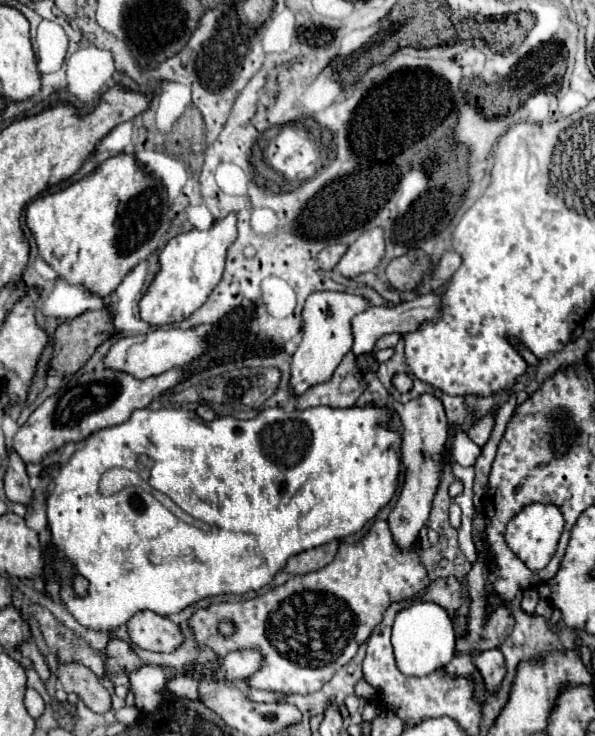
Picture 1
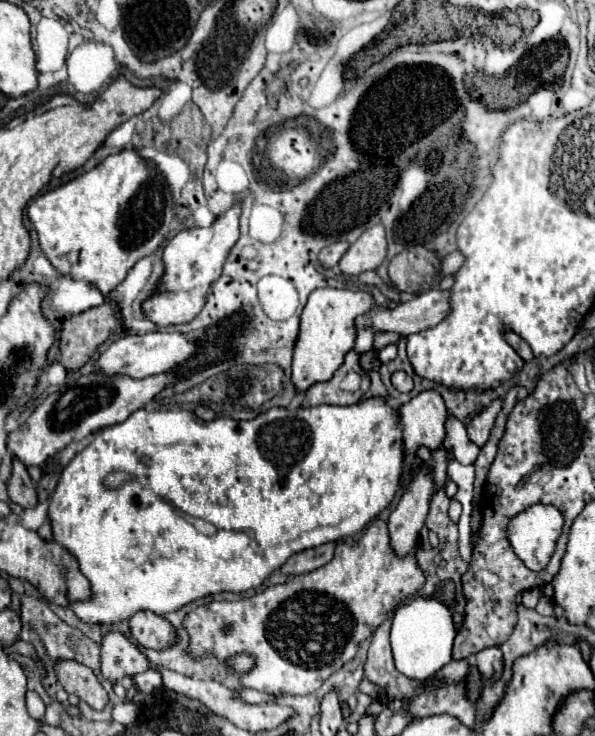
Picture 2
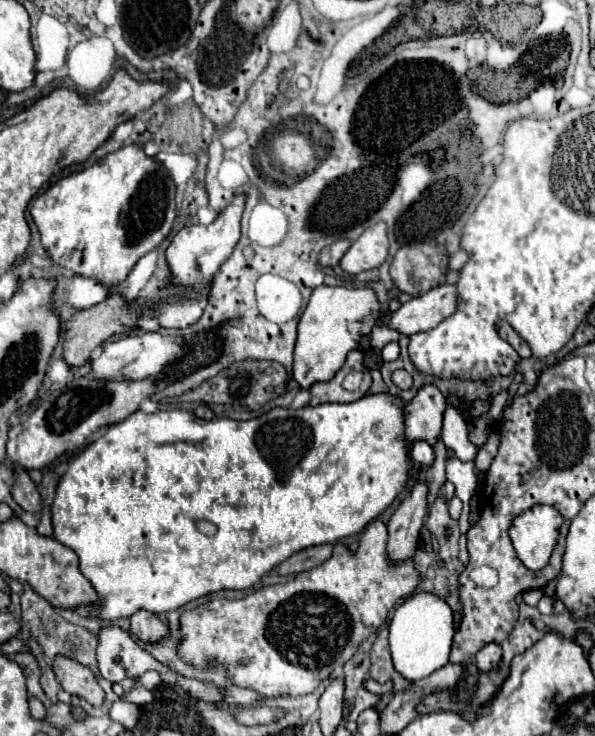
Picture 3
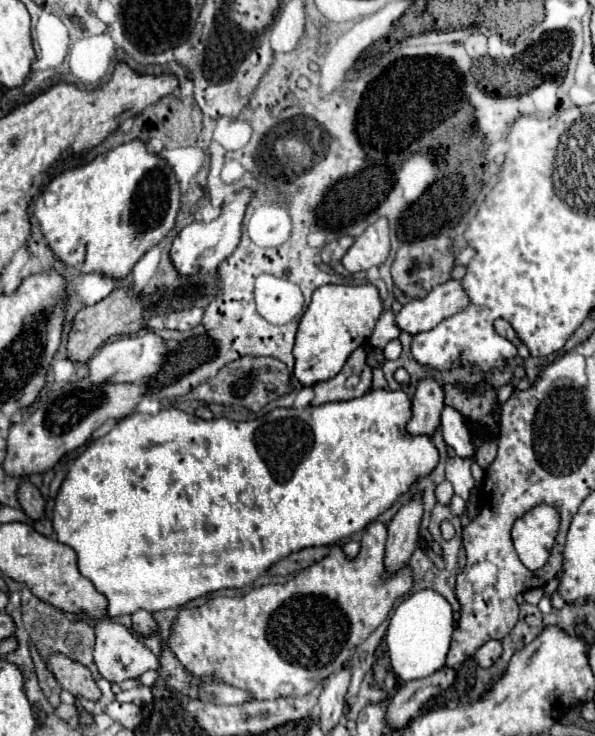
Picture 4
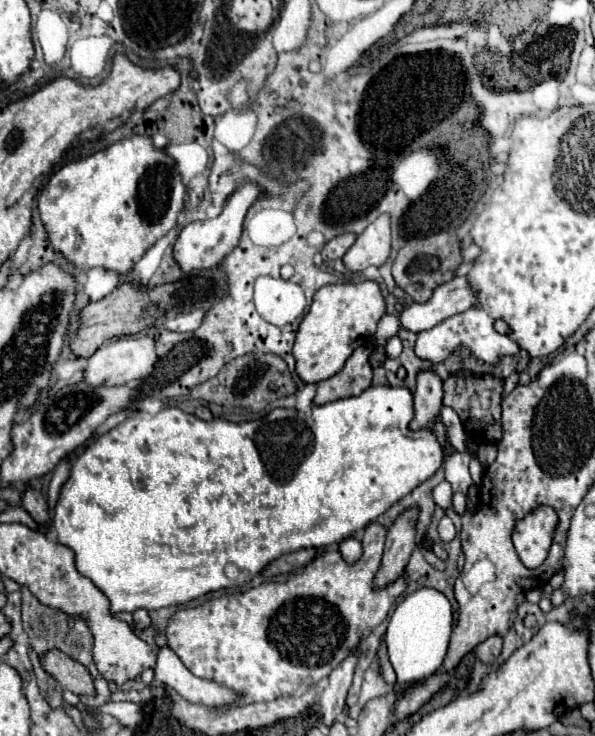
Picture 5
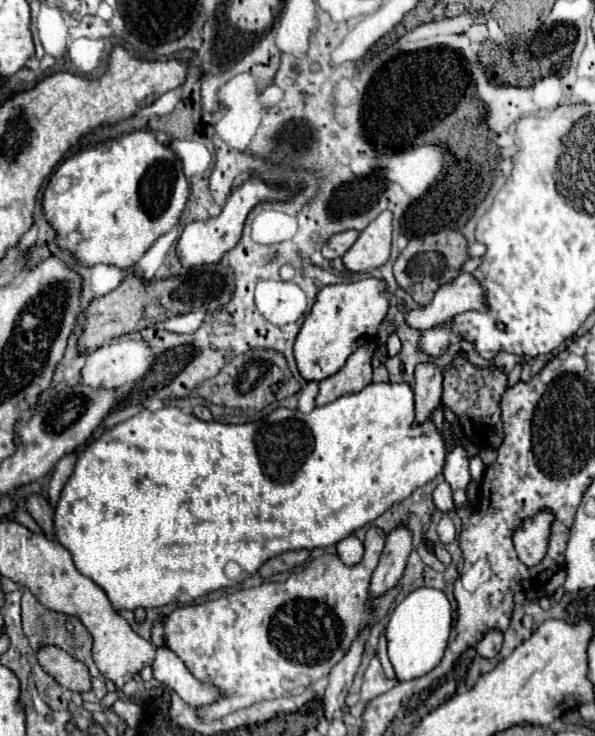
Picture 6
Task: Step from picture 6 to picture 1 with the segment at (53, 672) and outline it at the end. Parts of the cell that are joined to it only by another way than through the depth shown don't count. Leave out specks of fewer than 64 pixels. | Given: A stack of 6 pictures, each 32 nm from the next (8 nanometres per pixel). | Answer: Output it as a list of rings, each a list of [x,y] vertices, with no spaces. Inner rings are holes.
[[[60,664],[56,676],[66,692],[74,692],[90,710],[104,714],[112,708],[112,700],[102,682],[82,664]]]

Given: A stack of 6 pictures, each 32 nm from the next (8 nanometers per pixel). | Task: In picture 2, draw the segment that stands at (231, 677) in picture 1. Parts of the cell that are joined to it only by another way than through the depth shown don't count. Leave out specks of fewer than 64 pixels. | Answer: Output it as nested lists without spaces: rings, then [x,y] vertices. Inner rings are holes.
[[[236,654],[228,660],[228,668],[236,674],[244,674],[244,672],[250,672],[256,664],[256,658],[252,654]]]

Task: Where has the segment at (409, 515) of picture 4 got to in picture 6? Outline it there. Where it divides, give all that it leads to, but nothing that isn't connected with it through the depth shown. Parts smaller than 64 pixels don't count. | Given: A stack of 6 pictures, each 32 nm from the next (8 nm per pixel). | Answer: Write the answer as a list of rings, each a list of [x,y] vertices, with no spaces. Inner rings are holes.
[[[398,524],[386,536],[386,546],[370,584],[372,596],[384,594],[388,588],[398,584],[398,580],[404,574],[410,552],[412,552],[412,532],[404,524]]]

